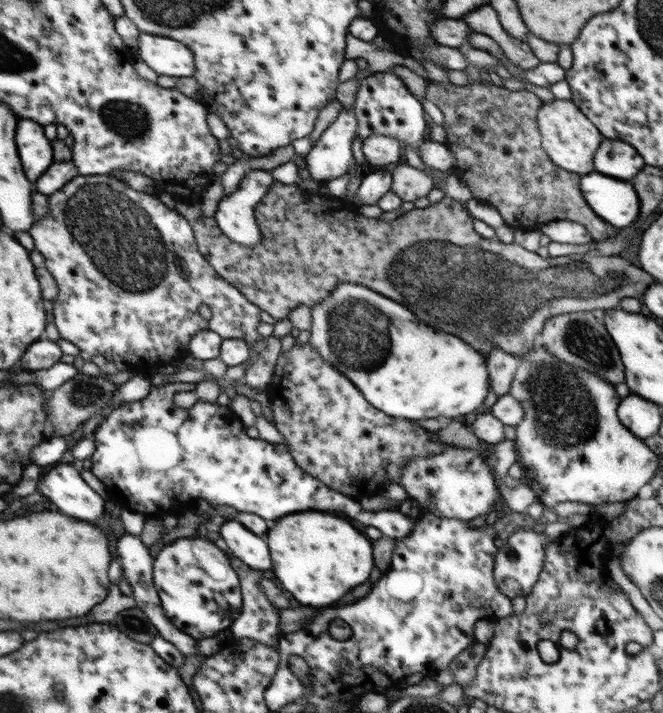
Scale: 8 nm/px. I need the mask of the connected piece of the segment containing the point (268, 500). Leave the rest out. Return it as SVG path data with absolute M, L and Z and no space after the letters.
M182 382L152 386L148 397L110 410L96 427L92 434L96 448L89 458L92 461L90 470L123 506L147 517L160 518L170 514L177 515L193 501L204 500L211 507L230 506L239 512L261 516L267 522L300 510L336 510L346 512L350 518L360 520L366 526L378 528L386 537L406 538L408 534L412 534L420 516L412 518L400 510L364 512L358 500L328 487L301 469L284 443L276 444L250 438L246 426L229 405L198 401L188 409L176 406L174 394L194 391L195 388L194 383Z

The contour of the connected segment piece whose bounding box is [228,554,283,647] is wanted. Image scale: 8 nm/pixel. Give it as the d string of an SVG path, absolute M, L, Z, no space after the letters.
M229 554L232 568L239 574L243 606L238 618L230 627L233 641L252 639L278 647L282 631L279 629L279 609L272 606L260 588L262 573L245 565L238 557Z

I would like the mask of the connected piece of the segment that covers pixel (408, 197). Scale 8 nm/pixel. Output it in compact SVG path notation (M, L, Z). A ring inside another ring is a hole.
M408 164L396 166L391 174L391 192L405 202L414 203L419 198L428 197L435 188L433 179L426 171L412 168Z

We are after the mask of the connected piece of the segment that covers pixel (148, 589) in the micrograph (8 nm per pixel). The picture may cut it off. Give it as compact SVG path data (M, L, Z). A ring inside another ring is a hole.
M125 532L116 542L116 558L122 566L122 577L132 588L132 599L135 601L135 607L142 610L142 613L152 622L152 625L158 630L158 634L168 642L174 644L184 656L198 655L198 640L187 636L177 630L168 618L164 615L161 601L159 600L156 588L152 585L153 580L153 560L150 555L150 549L142 542L140 536L132 535Z

